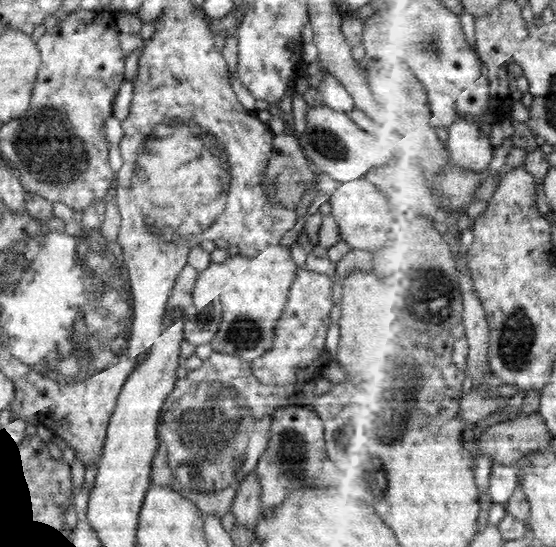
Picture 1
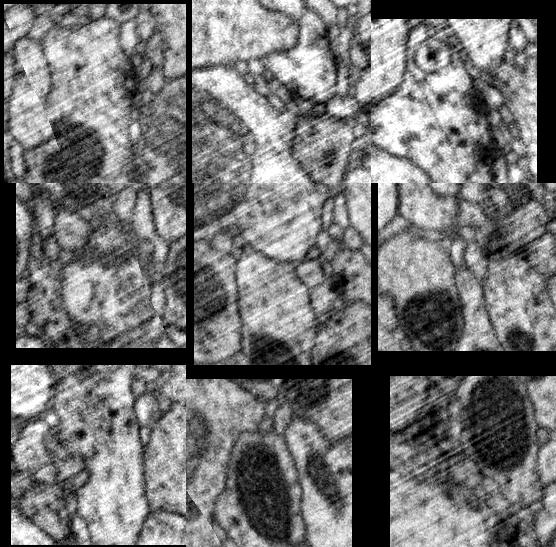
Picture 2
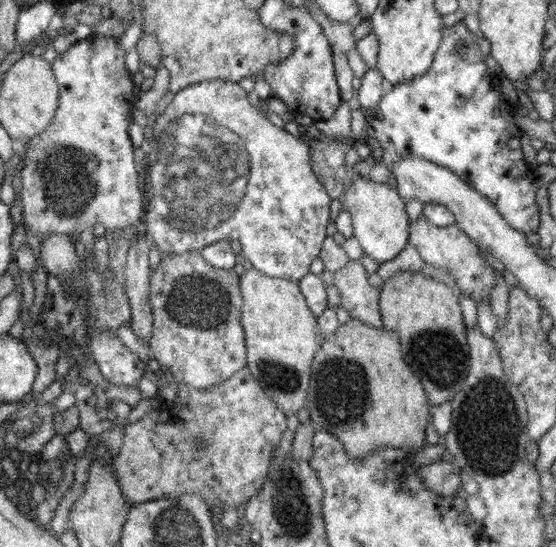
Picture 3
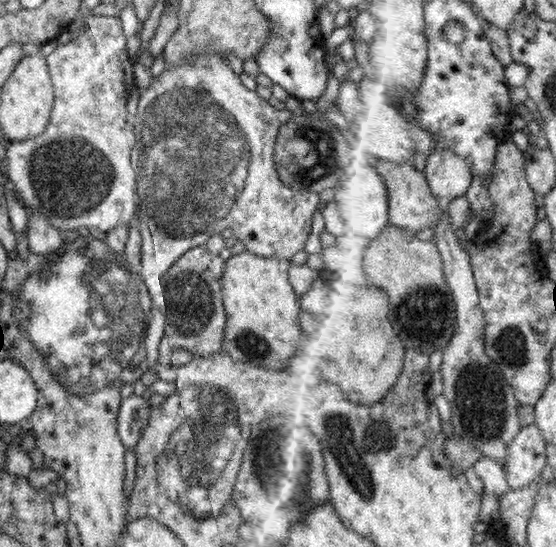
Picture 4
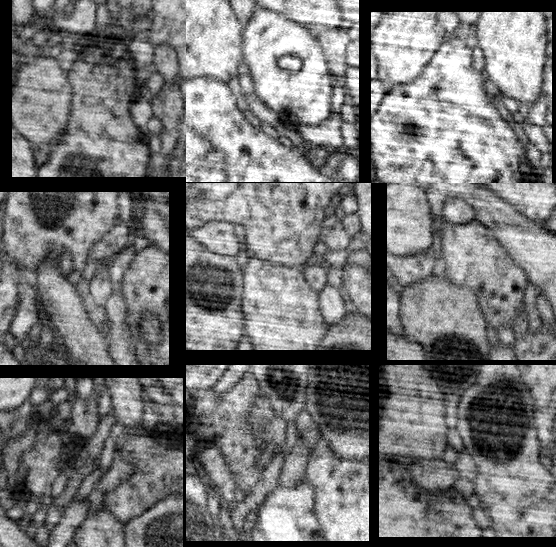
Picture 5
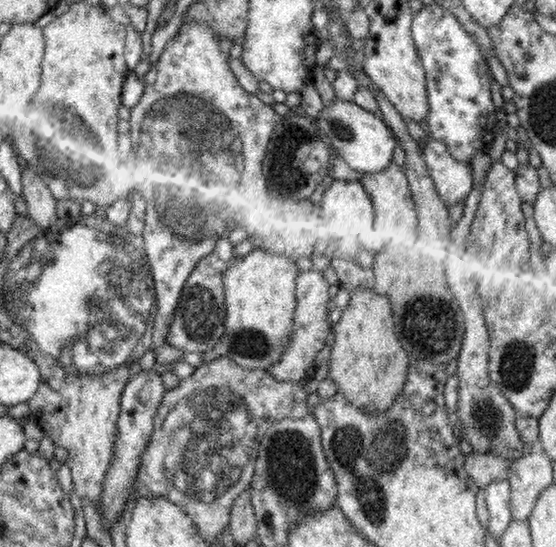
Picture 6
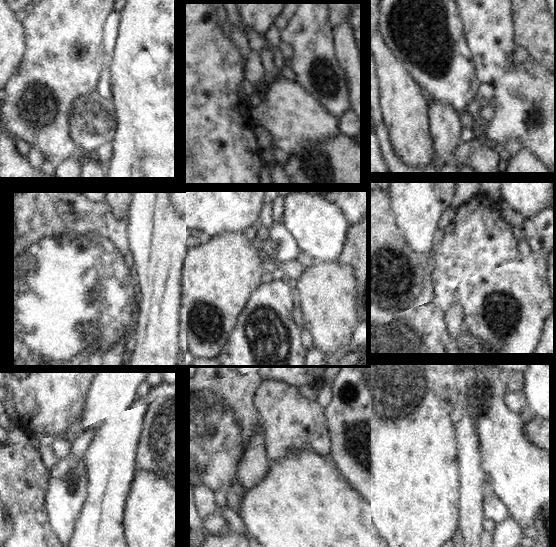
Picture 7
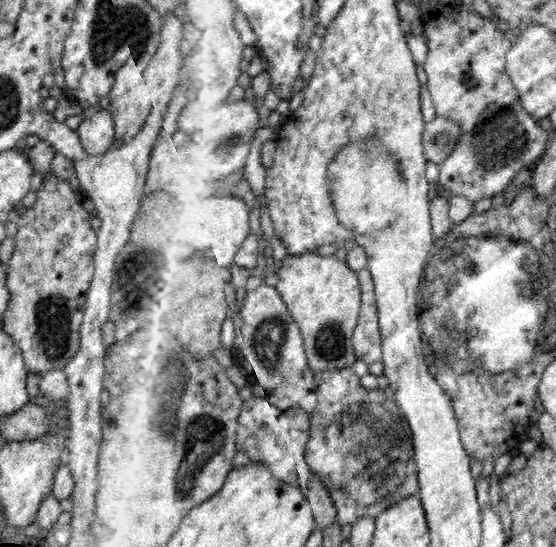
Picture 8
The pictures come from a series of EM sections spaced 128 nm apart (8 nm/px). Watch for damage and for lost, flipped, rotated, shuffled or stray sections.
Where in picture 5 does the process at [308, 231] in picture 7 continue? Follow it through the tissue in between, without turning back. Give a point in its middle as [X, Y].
[403, 222]

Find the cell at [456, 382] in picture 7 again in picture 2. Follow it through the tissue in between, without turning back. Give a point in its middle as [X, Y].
[402, 511]

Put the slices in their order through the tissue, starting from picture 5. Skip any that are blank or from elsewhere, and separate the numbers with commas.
5, 3, 2, 4, 6, 1, 8, 7

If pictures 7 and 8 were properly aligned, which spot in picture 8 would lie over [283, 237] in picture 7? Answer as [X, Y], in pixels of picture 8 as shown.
[258, 243]

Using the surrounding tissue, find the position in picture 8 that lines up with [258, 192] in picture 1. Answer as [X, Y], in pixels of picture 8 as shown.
[288, 196]

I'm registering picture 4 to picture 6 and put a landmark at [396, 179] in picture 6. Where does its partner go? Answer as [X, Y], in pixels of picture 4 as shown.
[400, 162]

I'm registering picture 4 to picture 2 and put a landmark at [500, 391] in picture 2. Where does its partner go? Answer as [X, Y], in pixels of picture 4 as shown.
[485, 374]

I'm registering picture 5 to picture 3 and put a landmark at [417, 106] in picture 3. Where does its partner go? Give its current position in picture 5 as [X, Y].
[412, 118]

